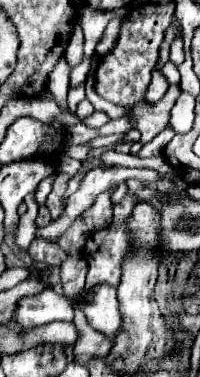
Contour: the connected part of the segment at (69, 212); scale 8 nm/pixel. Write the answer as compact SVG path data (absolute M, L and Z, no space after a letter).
M94 166L90 168L84 178L80 180L80 188L68 198L68 206L62 212L62 216L54 222L50 222L44 228L38 228L38 236L48 238L48 240L58 240L58 236L86 210L92 206L92 202L96 200L96 196L104 190L108 190L110 186L118 184L120 180L126 178L138 178L142 182L152 182L158 180L158 176L150 170L142 170L142 168L122 168L122 166L112 166L112 168L104 168L104 166Z

